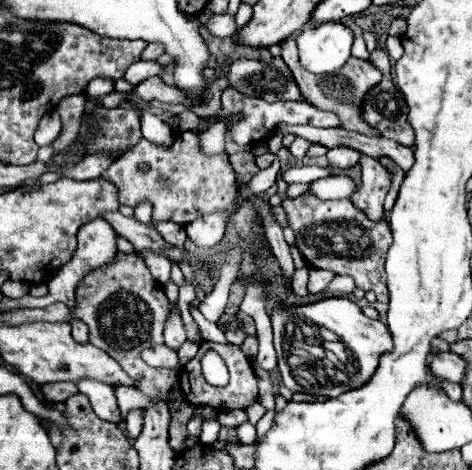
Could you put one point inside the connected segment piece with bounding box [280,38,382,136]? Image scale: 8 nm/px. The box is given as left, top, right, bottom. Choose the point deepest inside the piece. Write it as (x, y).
(343, 92)

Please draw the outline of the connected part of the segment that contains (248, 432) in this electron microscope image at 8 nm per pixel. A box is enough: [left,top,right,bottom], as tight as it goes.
[236,422,254,444]

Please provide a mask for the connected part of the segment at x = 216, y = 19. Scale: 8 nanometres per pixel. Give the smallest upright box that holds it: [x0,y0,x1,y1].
[206,14,236,38]

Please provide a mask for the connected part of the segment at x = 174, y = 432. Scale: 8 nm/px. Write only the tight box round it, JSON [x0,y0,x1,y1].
[170,404,194,452]

